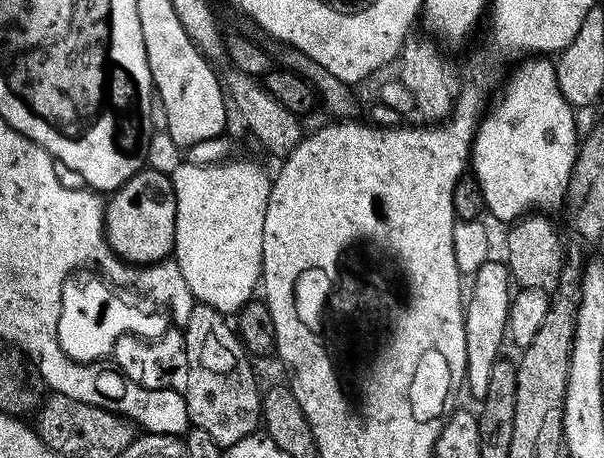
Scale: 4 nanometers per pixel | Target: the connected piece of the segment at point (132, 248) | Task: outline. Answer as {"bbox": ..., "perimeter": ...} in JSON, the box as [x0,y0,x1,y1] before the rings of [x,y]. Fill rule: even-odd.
{"bbox":[105,169,176,265],"perimeter":[[[143,169],[105,200],[106,240],[119,259],[149,265],[171,258],[176,237],[176,197],[173,181],[164,172]]]}

